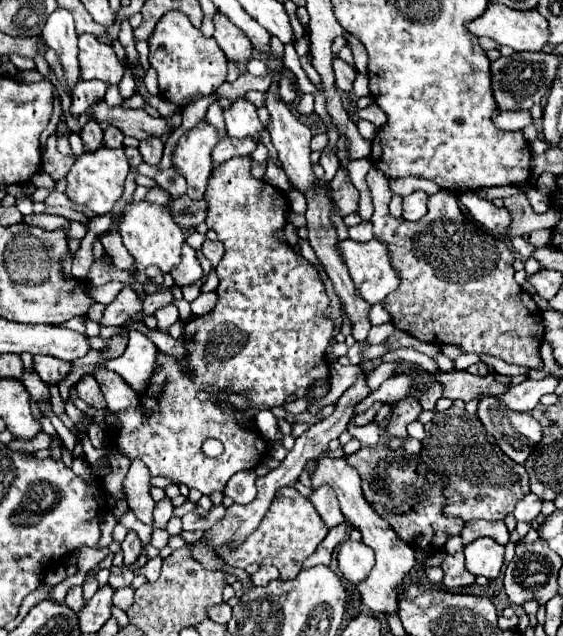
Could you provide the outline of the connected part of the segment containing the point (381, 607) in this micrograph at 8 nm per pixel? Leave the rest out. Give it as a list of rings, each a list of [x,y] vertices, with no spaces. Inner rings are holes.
[[[323,452],[317,458],[317,468],[313,470],[311,482],[313,484],[329,484],[337,492],[341,512],[345,514],[349,524],[355,526],[361,532],[363,542],[375,552],[375,566],[373,566],[373,570],[369,572],[369,576],[363,582],[357,584],[357,588],[361,592],[361,600],[373,612],[385,612],[385,614],[397,612],[397,600],[399,600],[399,594],[401,594],[403,578],[417,564],[415,550],[409,544],[401,542],[399,536],[393,532],[393,528],[365,502],[363,492],[361,492],[361,478],[345,460],[329,458],[327,452]]]

